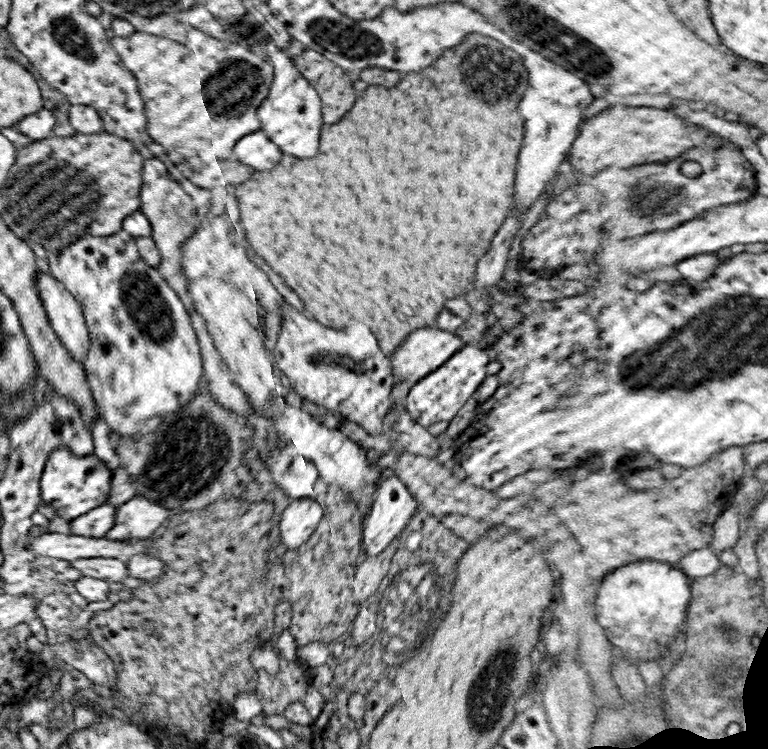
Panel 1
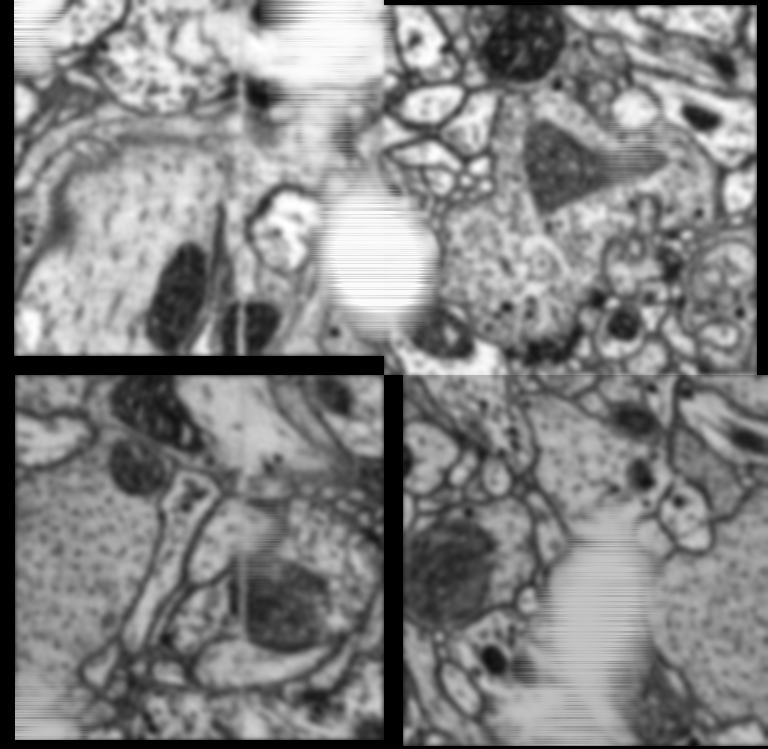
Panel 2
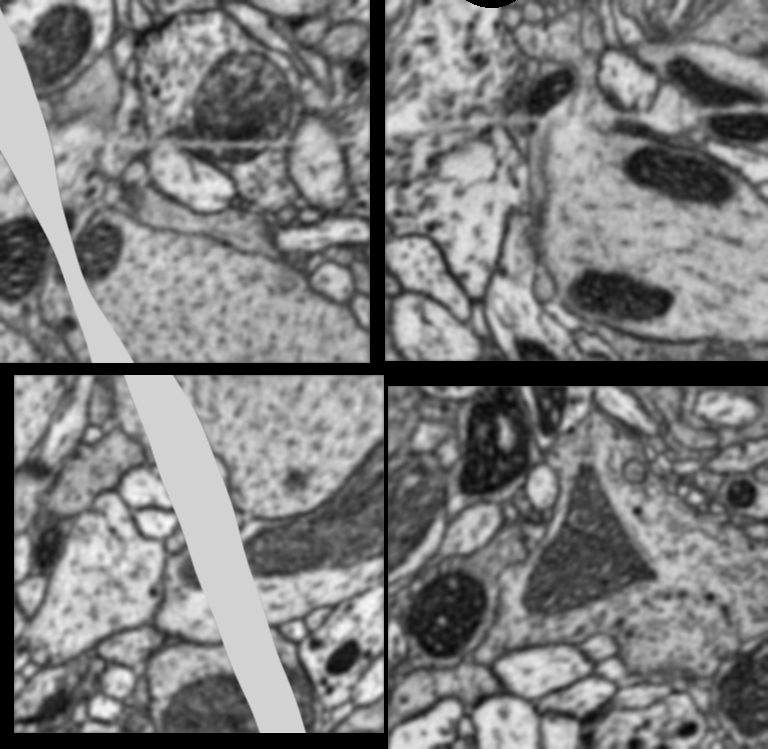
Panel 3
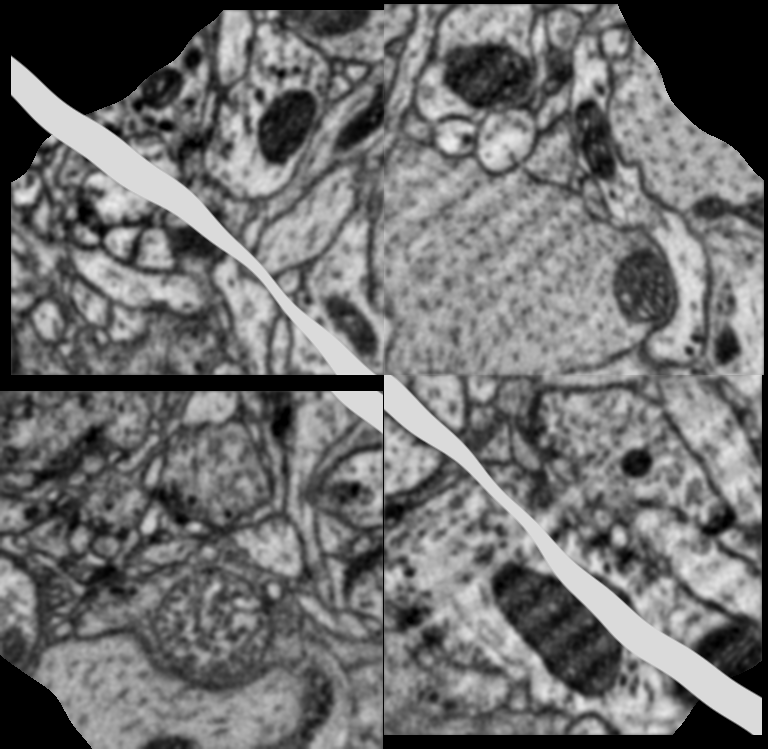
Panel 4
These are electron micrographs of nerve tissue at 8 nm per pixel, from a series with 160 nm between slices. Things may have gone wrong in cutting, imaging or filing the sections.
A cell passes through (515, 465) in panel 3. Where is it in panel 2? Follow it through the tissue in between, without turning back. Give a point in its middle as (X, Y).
(732, 70)

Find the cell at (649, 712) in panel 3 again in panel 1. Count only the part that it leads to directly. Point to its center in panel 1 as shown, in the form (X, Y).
(45, 577)

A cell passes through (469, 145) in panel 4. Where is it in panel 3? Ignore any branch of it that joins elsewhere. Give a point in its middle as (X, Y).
(156, 523)

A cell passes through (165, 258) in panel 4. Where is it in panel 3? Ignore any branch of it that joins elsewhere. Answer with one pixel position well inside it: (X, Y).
(541, 671)

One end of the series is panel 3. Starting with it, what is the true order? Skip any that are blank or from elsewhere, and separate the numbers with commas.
3, 2, 1, 4

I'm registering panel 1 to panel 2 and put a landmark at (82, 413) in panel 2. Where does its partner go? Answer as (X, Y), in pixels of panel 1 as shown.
(440, 12)

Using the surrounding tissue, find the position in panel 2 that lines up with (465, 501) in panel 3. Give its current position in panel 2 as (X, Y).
(623, 31)

